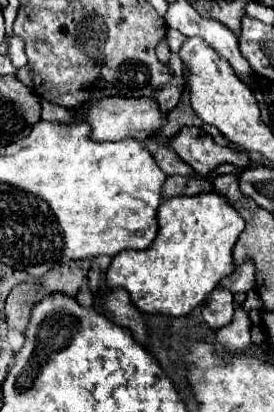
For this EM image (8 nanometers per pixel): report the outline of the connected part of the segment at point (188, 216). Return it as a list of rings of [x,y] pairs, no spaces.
[[[215,190],[203,192],[199,196],[167,198],[159,208],[159,232],[153,244],[143,252],[119,252],[107,270],[107,286],[125,288],[141,312],[185,316],[195,306],[199,306],[211,290],[215,290],[219,280],[227,278],[227,274],[233,274],[233,246],[243,230],[245,222],[241,214],[231,206],[231,202],[227,202],[227,198],[223,198],[223,194],[215,194]]]

